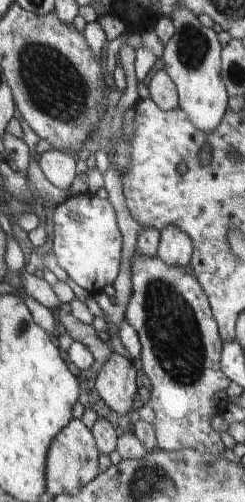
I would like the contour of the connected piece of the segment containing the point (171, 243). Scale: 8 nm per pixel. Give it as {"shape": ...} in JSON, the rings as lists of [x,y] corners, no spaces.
{"shape":[[[175,226],[164,227],[160,231],[157,256],[170,266],[186,266],[193,253],[191,238]]]}

